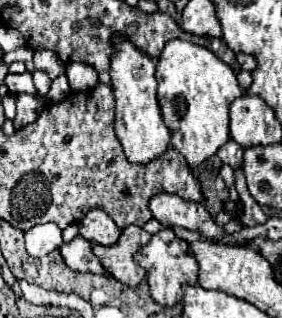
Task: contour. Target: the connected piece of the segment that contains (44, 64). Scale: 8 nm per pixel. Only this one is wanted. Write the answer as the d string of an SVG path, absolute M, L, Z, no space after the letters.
M36 50L34 52L34 68L36 70L44 70L44 72L48 72L52 78L56 78L60 72L64 72L64 64L54 64L54 60L52 60L52 52L50 50Z

